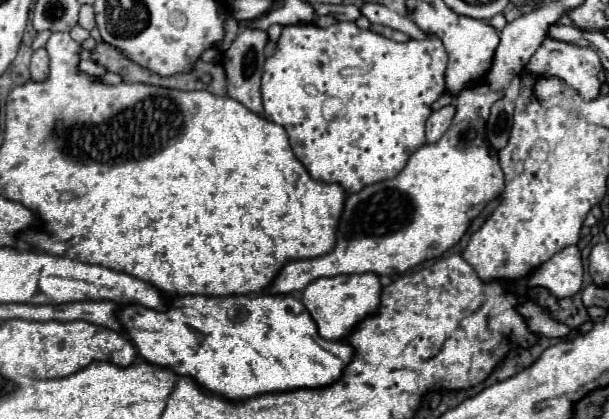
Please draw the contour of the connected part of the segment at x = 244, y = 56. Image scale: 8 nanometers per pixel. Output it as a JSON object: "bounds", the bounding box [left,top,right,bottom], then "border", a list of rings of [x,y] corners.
{"bounds":[222,29,268,115],"border":[[[244,29],[230,49],[222,55],[222,65],[228,75],[228,97],[240,101],[244,107],[248,107],[252,113],[262,115],[262,99],[260,99],[260,77],[264,69],[264,45],[268,41],[268,35],[260,29]]]}

